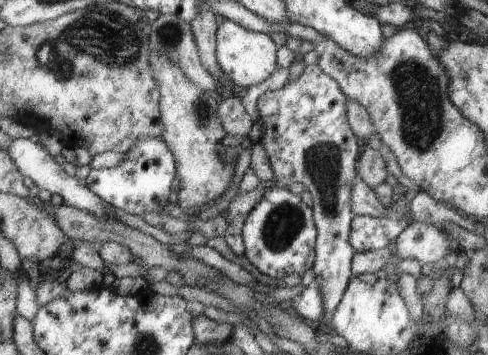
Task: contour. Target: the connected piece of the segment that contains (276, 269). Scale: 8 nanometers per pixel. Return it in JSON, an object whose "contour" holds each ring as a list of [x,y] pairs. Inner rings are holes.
{"contour":[[[273,184],[244,221],[244,255],[260,273],[269,277],[280,279],[296,273],[302,275],[312,268],[315,261],[317,235],[312,208],[302,201],[300,195]]]}

